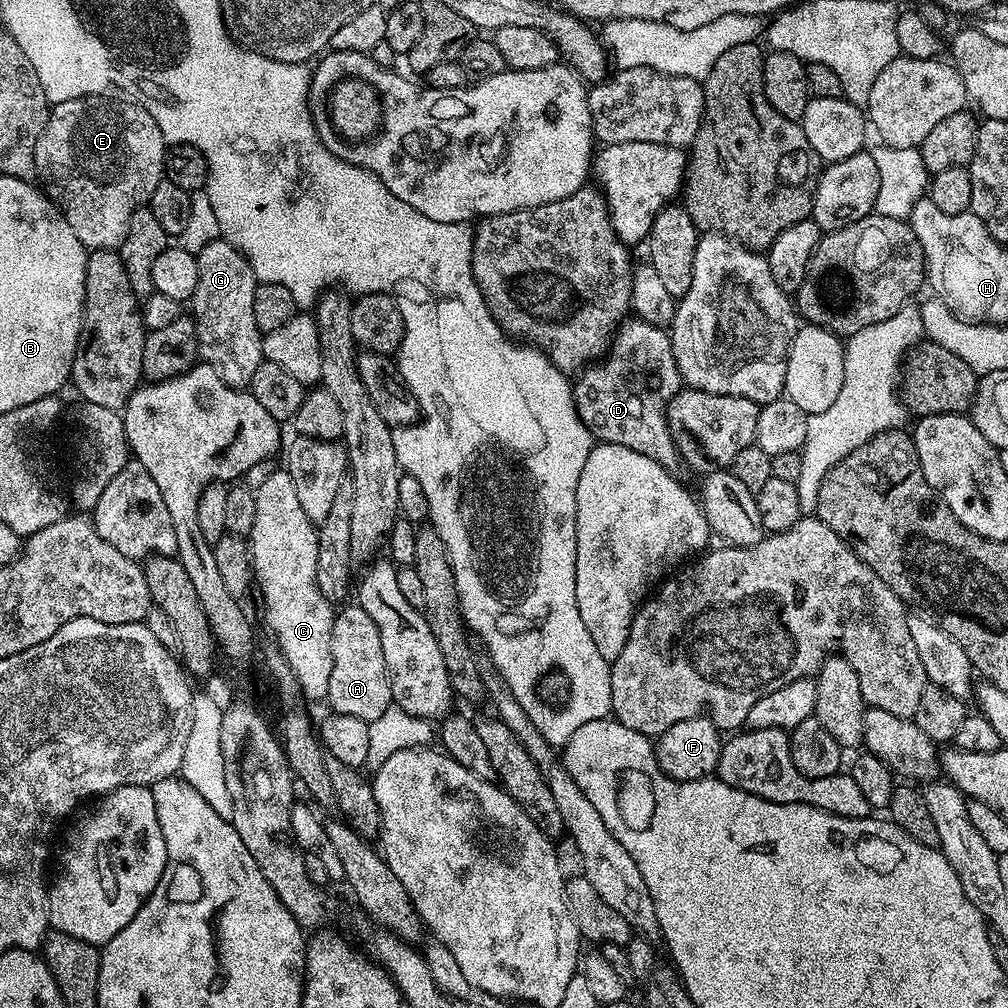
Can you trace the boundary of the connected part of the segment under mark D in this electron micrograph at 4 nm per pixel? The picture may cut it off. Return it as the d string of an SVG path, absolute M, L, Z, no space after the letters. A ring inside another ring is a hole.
M639 318L625 319L617 328L606 355L587 365L576 378L572 384L576 412L593 438L601 444L626 446L638 454L646 454L646 458L657 460L664 468L675 469L678 453L676 443L672 441L672 431L668 428L668 406L681 392L682 381L674 362L672 337L665 329Z

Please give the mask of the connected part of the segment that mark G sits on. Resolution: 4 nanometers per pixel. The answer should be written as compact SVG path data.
M223 238L196 253L196 261L198 286L190 301L190 312L196 321L199 359L215 368L230 388L247 389L254 370L265 359L262 333L254 322L256 275L248 259Z

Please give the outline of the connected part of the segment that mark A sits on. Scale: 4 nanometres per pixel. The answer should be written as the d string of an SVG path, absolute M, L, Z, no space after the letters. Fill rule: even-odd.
M348 602L340 609L332 617L332 669L326 704L332 707L329 709L335 714L348 714L350 718L362 718L371 722L381 717L386 708L394 703L386 658L382 658L382 638L378 638L378 626L374 626L370 614L366 614L359 603Z

